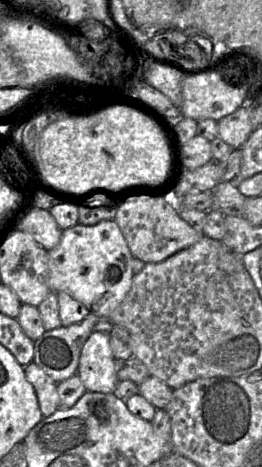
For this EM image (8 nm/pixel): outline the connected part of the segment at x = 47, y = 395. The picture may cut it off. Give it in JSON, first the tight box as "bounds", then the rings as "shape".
{"bounds":[24,361,60,418],"shape":[[[31,361],[24,367],[26,380],[35,389],[39,408],[44,418],[54,414],[60,408],[57,384],[38,365]]]}

